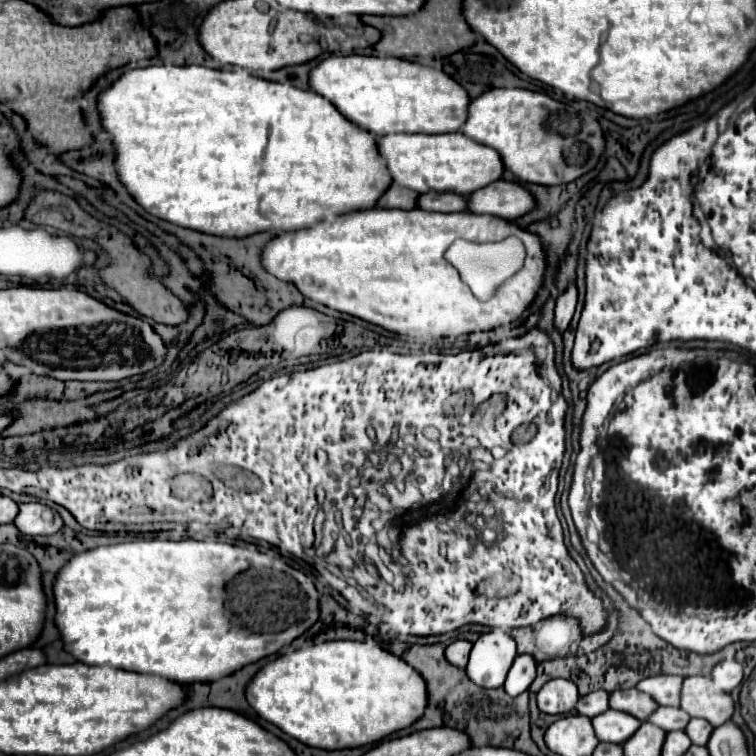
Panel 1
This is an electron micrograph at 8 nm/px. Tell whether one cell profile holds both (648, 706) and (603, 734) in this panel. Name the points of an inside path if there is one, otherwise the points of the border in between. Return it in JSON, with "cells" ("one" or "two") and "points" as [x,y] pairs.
{"cells":"two","points":[[611,708],[617,709],[618,711],[623,711],[624,713],[629,713],[630,715],[634,715],[634,717],[637,717],[642,722]]}

